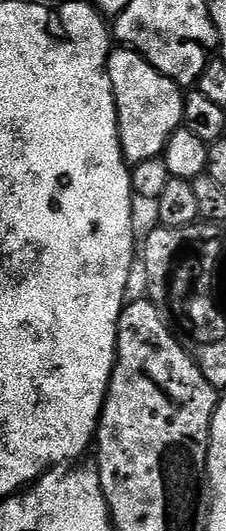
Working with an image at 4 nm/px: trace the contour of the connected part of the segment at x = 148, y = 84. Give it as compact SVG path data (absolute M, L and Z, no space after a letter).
M131 48L113 49L108 58L108 75L116 101L124 161L135 164L161 157L170 136L183 127L185 91Z

